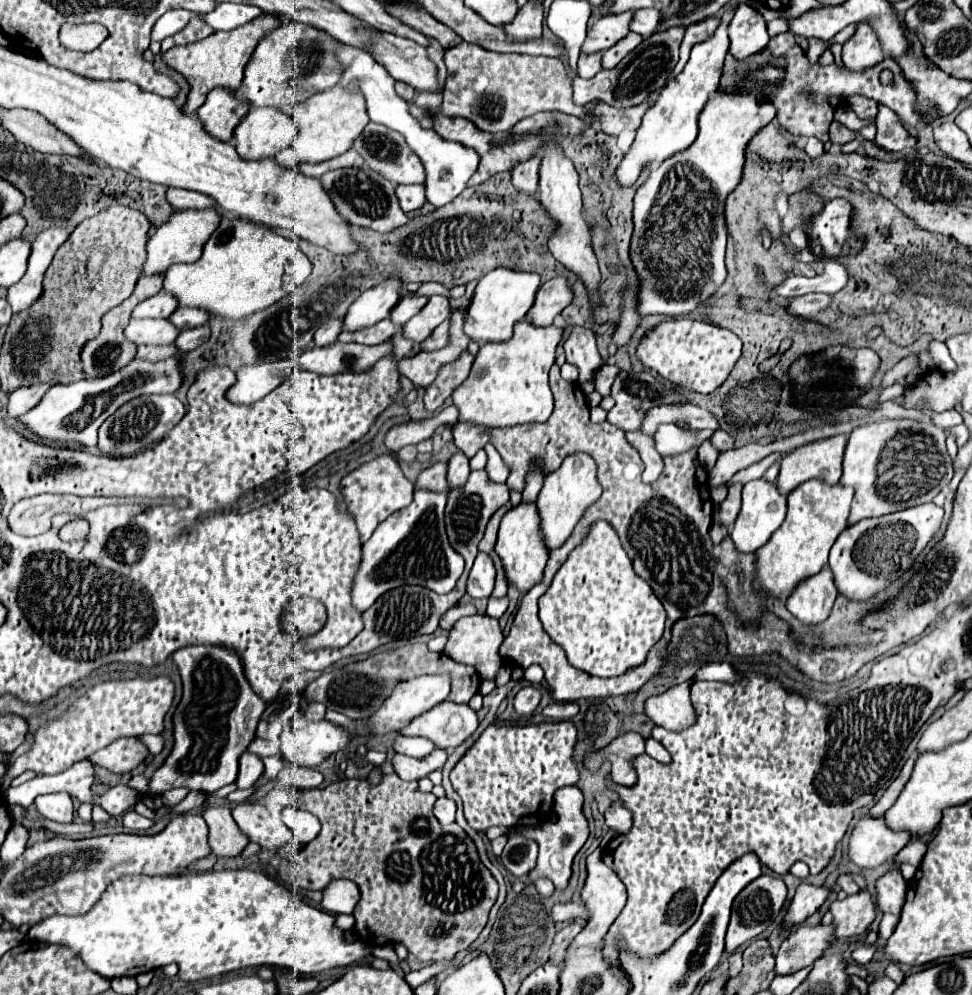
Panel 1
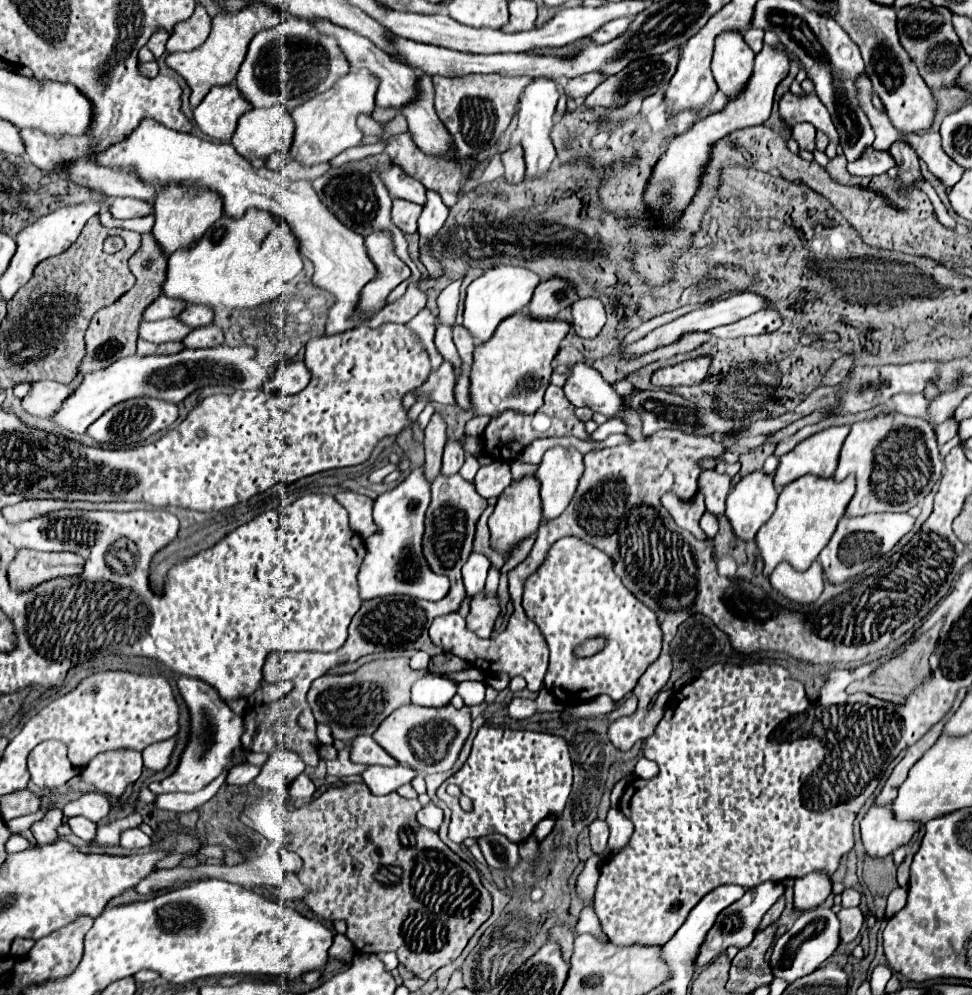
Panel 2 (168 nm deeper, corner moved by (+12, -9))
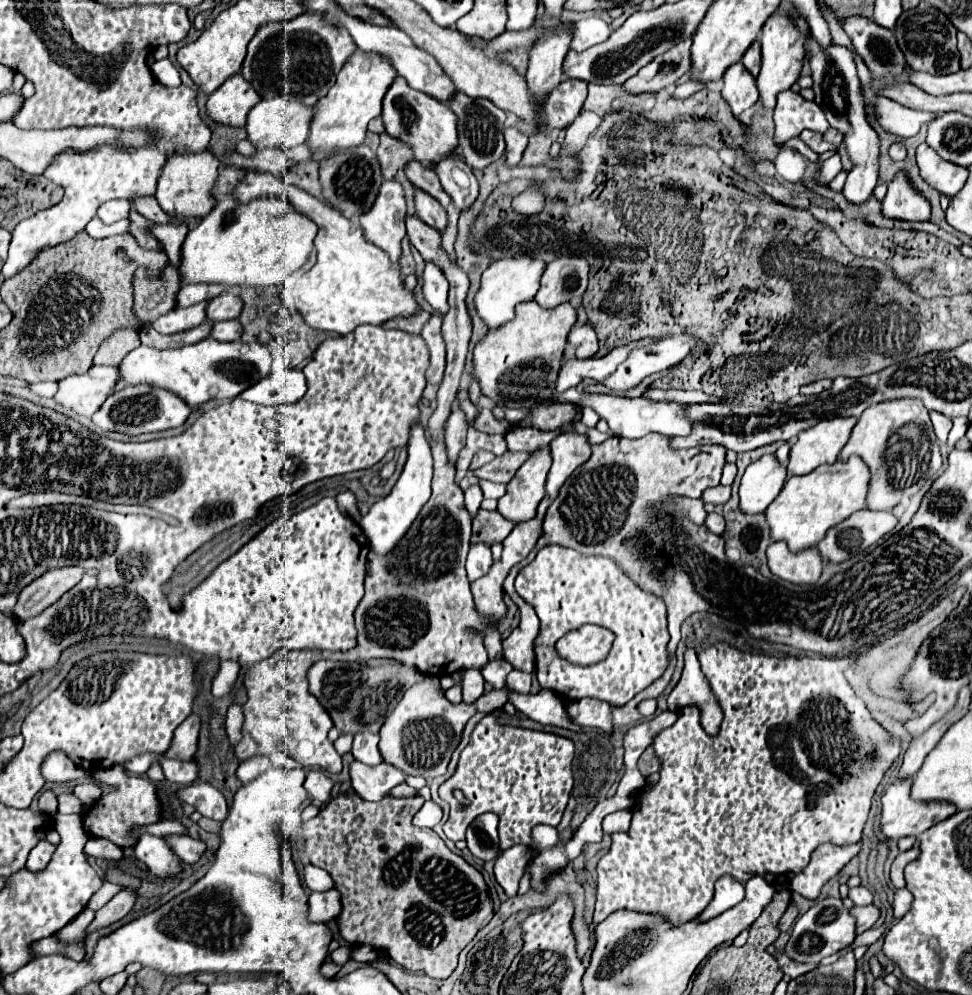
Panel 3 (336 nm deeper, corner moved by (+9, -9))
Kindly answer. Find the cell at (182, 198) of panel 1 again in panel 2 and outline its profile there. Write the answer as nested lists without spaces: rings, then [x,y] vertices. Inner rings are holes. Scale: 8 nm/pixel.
[[[112,198],[110,200],[110,214],[112,218],[136,218],[150,214],[152,204],[144,204],[140,200],[128,200],[128,198]]]

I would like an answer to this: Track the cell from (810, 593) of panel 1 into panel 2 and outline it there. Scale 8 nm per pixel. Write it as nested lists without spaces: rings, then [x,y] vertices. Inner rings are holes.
[[[816,560],[810,564],[808,570],[796,572],[788,562],[782,562],[770,574],[770,582],[786,598],[798,604],[812,604],[822,594],[822,588],[824,588],[822,566]]]

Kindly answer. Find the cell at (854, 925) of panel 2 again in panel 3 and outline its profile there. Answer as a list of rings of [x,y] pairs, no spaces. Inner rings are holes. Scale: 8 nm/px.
[[[869,904],[869,906],[853,906],[851,908],[851,916],[857,920],[857,928],[855,932],[857,934],[863,934],[863,930],[869,930],[871,924],[877,922],[879,918],[879,908]]]

